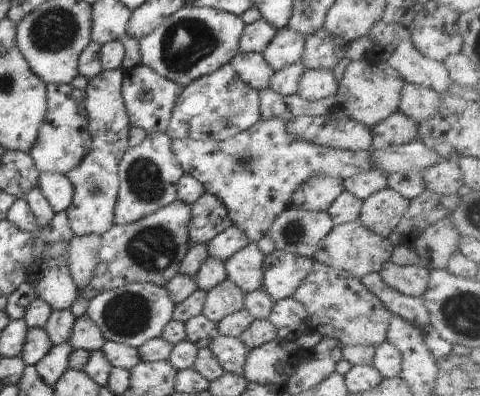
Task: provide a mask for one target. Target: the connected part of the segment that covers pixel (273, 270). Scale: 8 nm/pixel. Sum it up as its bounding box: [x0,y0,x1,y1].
[263,253,314,303]

